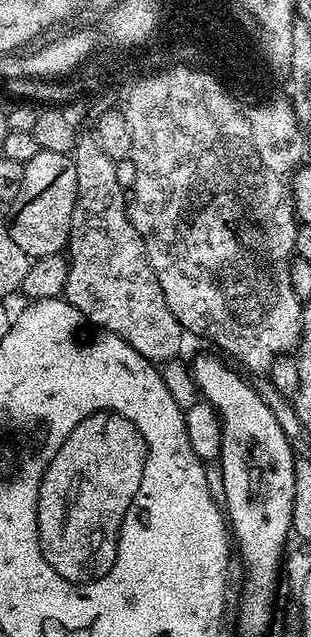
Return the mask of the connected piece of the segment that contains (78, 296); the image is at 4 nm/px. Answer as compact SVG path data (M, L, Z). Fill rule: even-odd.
M84 137L73 150L72 157L76 168L76 184L78 195L72 212L70 240L68 243L68 261L70 267L66 273L66 301L83 314L91 327L101 328L120 336L140 356L148 361L161 364L177 359L182 350L184 331L172 308L168 308L168 300L160 288L160 280L156 280L156 272L146 255L144 240L140 232L130 222L128 194L122 191L122 178L118 175L119 163L113 162L104 152L104 148L93 138Z

